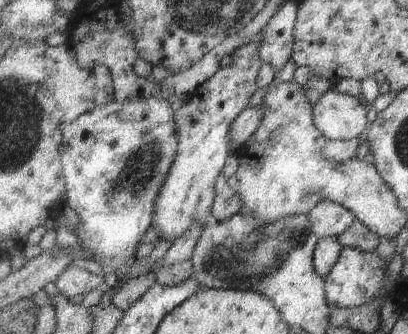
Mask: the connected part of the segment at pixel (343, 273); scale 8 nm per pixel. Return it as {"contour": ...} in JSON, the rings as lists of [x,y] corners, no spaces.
{"contour":[[[344,247],[341,259],[330,272],[326,280],[326,298],[330,307],[342,309],[362,307],[374,300],[374,296],[380,296],[384,290],[384,282],[388,278],[389,259],[382,259],[376,252],[360,252],[354,248]]]}

